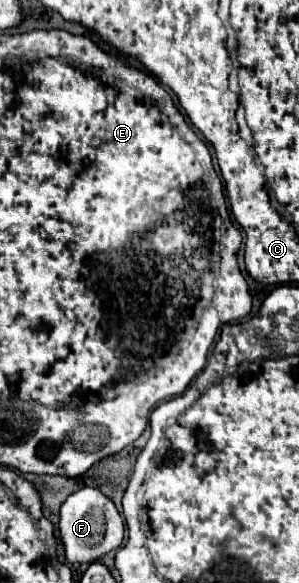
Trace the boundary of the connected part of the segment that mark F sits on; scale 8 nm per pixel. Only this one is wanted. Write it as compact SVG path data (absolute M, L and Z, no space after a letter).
M83 487L71 493L61 505L59 535L65 547L67 563L93 563L123 543L125 523L111 499L107 499L99 489Z

